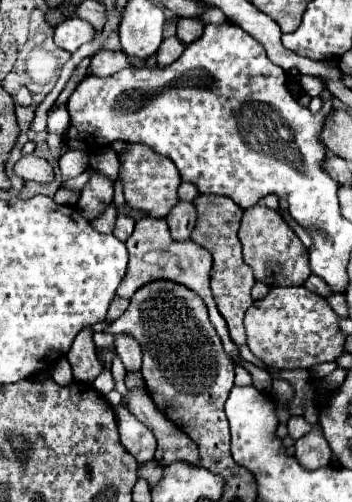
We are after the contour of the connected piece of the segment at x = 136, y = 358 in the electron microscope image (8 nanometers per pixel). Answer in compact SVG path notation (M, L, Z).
M116 335L114 345L116 345L116 353L122 359L126 371L128 373L138 373L140 365L142 365L140 345L132 337L126 337L126 335Z

